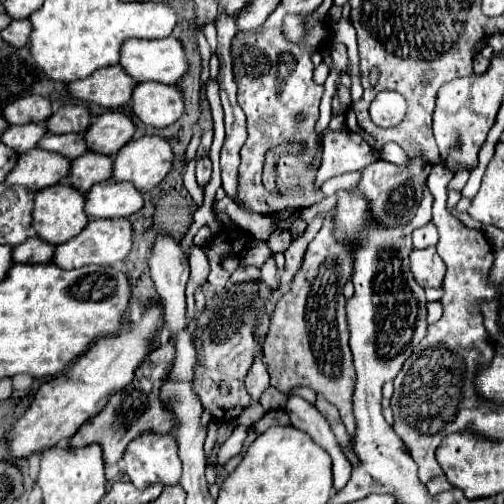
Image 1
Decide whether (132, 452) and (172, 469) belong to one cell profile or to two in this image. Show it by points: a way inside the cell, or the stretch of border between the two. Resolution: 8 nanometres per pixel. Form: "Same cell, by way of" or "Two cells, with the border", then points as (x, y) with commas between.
Same cell, by way of (152, 457)

